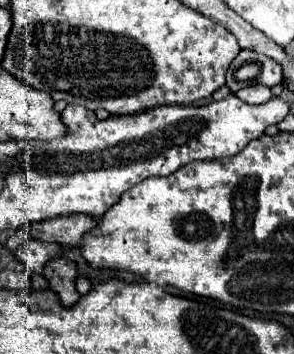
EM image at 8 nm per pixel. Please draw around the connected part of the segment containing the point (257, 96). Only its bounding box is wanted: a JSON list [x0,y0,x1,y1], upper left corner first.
[235,86,273,104]

